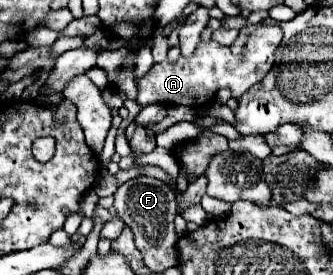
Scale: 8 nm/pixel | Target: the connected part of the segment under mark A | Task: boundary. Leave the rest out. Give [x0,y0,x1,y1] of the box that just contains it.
[136,26,282,107]

